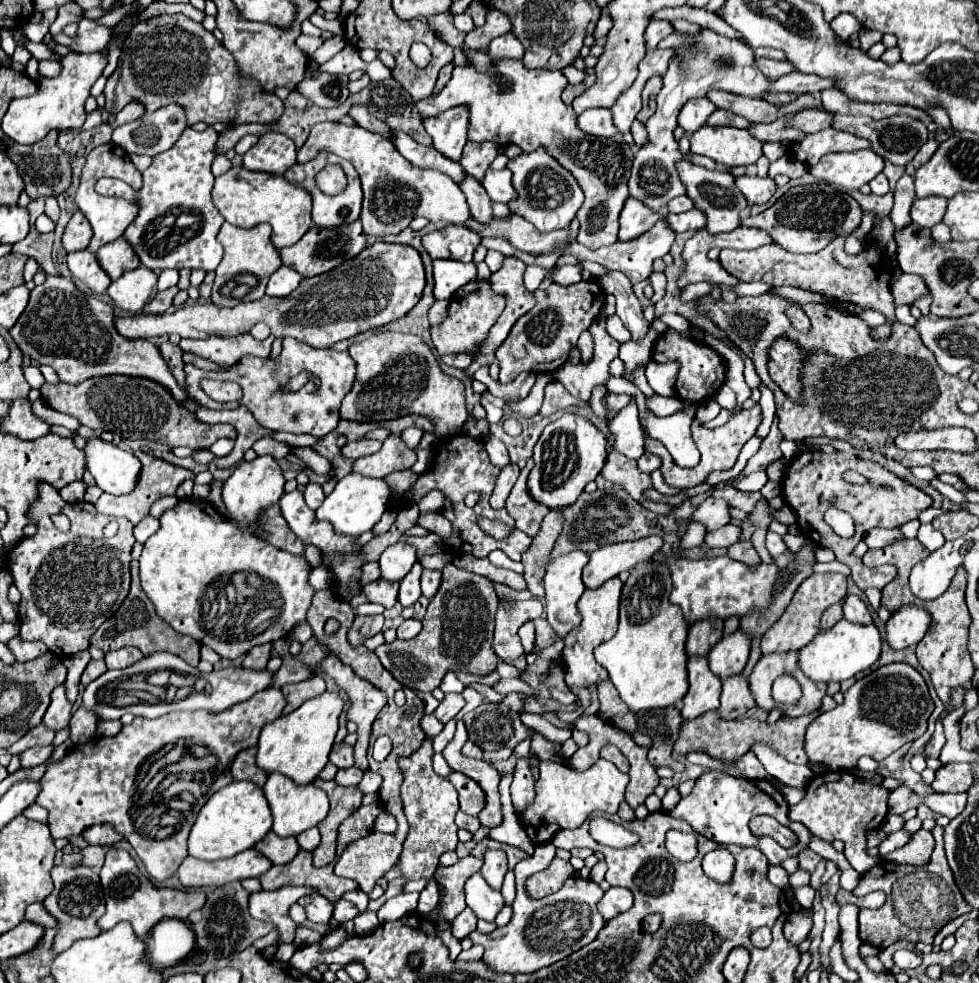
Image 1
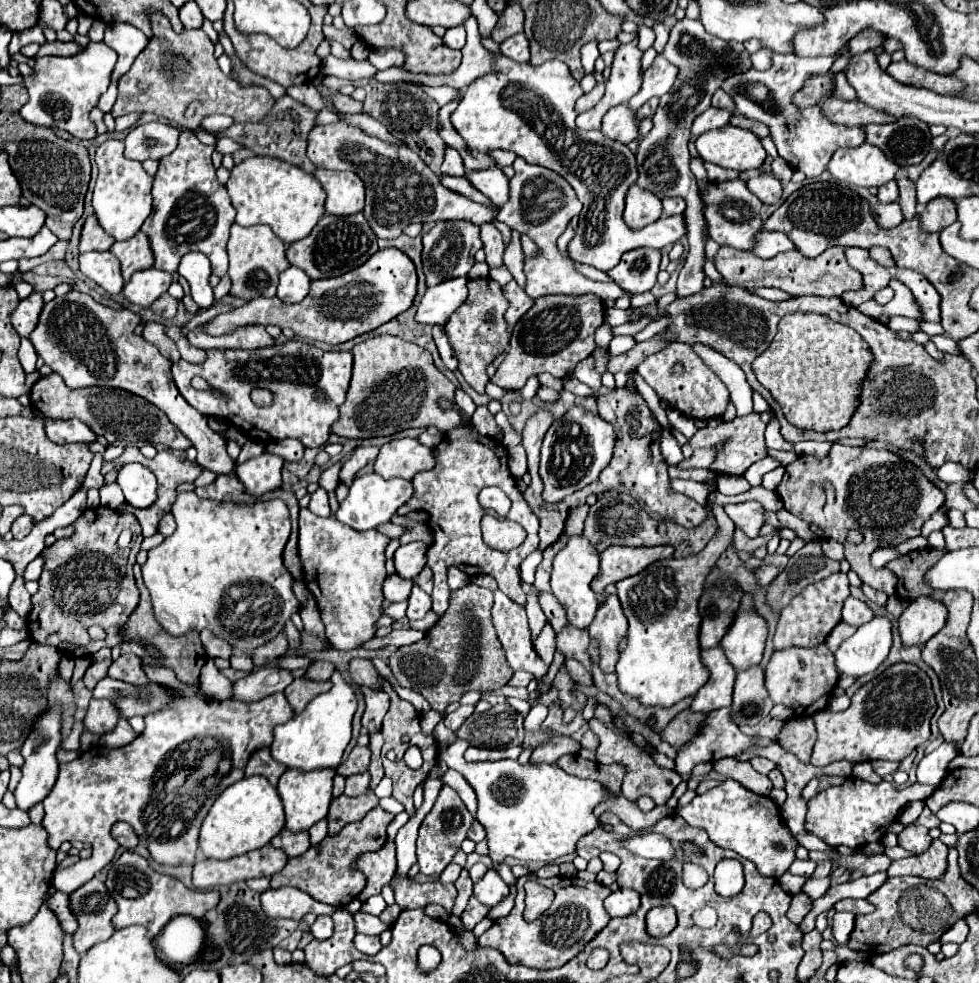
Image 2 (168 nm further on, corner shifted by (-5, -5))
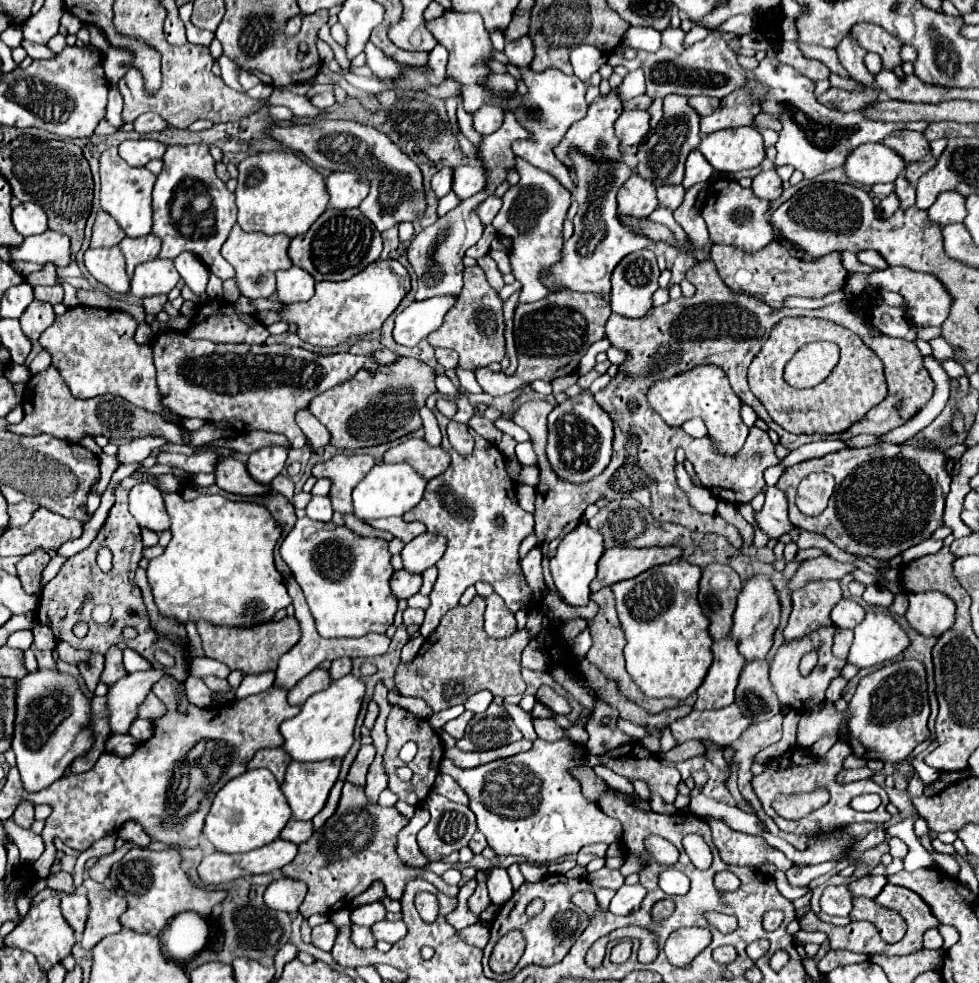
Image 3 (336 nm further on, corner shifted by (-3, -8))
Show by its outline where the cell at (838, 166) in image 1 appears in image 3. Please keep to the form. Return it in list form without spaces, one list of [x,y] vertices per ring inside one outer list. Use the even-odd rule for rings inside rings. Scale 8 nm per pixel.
[[[862,144],[848,156],[844,170],[852,182],[872,186],[878,182],[894,182],[904,166],[906,162],[892,148],[884,144]]]

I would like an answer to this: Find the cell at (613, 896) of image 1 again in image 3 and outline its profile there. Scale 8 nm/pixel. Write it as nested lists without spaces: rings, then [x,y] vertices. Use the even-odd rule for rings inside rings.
[[[636,884],[636,886],[622,886],[618,888],[616,896],[612,898],[610,902],[610,912],[612,914],[630,914],[630,912],[636,912],[642,904],[646,896],[646,888],[642,884]]]

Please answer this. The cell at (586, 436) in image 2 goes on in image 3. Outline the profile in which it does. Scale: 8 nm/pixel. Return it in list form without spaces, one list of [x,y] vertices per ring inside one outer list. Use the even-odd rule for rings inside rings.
[[[582,392],[558,404],[548,416],[548,460],[554,472],[568,482],[582,484],[598,476],[612,456],[612,420],[594,400],[592,392]]]

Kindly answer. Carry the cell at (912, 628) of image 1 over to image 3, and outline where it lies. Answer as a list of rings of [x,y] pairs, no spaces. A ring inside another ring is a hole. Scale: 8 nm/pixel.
[[[922,592],[922,594],[908,594],[910,606],[906,618],[914,630],[922,636],[938,638],[954,624],[954,610],[956,604],[952,598],[940,592]]]

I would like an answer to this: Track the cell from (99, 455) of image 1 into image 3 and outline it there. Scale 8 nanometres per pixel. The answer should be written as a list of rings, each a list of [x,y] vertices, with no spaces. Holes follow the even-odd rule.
[[[136,484],[130,490],[130,514],[140,528],[154,530],[156,534],[170,528],[170,518],[160,490],[152,484]]]

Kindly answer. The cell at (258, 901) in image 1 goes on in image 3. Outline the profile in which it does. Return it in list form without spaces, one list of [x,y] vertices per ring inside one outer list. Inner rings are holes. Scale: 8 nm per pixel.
[[[282,876],[278,880],[274,880],[266,892],[264,892],[264,902],[274,908],[274,910],[282,910],[282,912],[298,912],[304,896],[306,896],[308,886],[300,880],[292,880],[288,876]]]

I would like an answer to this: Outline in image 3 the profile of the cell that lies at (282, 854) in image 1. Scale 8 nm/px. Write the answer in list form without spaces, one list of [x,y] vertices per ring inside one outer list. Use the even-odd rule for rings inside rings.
[[[290,818],[288,824],[284,826],[284,830],[280,832],[280,838],[290,840],[294,844],[302,844],[304,840],[308,840],[312,836],[312,832],[314,832],[312,822],[300,822],[296,818]]]

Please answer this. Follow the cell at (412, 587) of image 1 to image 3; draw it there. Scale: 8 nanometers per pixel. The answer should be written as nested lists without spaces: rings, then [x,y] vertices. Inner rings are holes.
[[[408,608],[404,612],[404,626],[410,626],[410,624],[416,624],[420,626],[424,620],[424,610],[418,610],[418,608]]]

